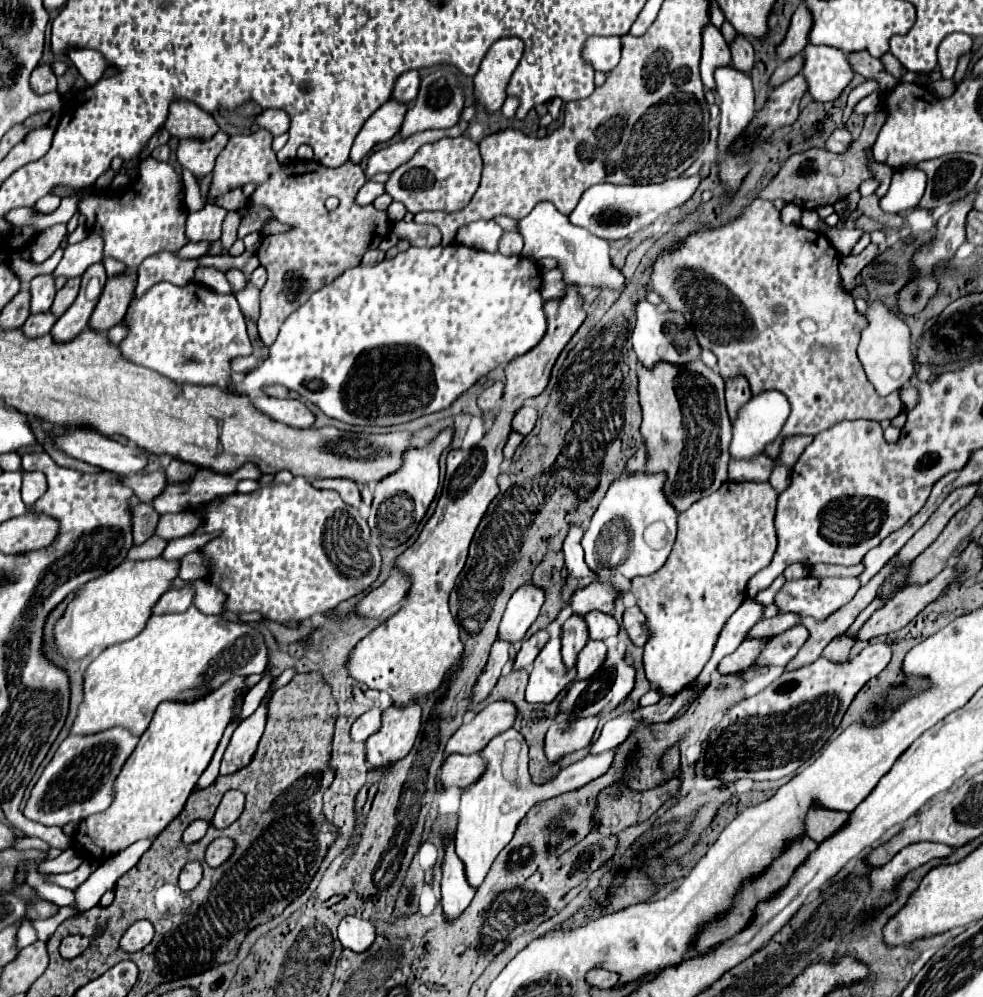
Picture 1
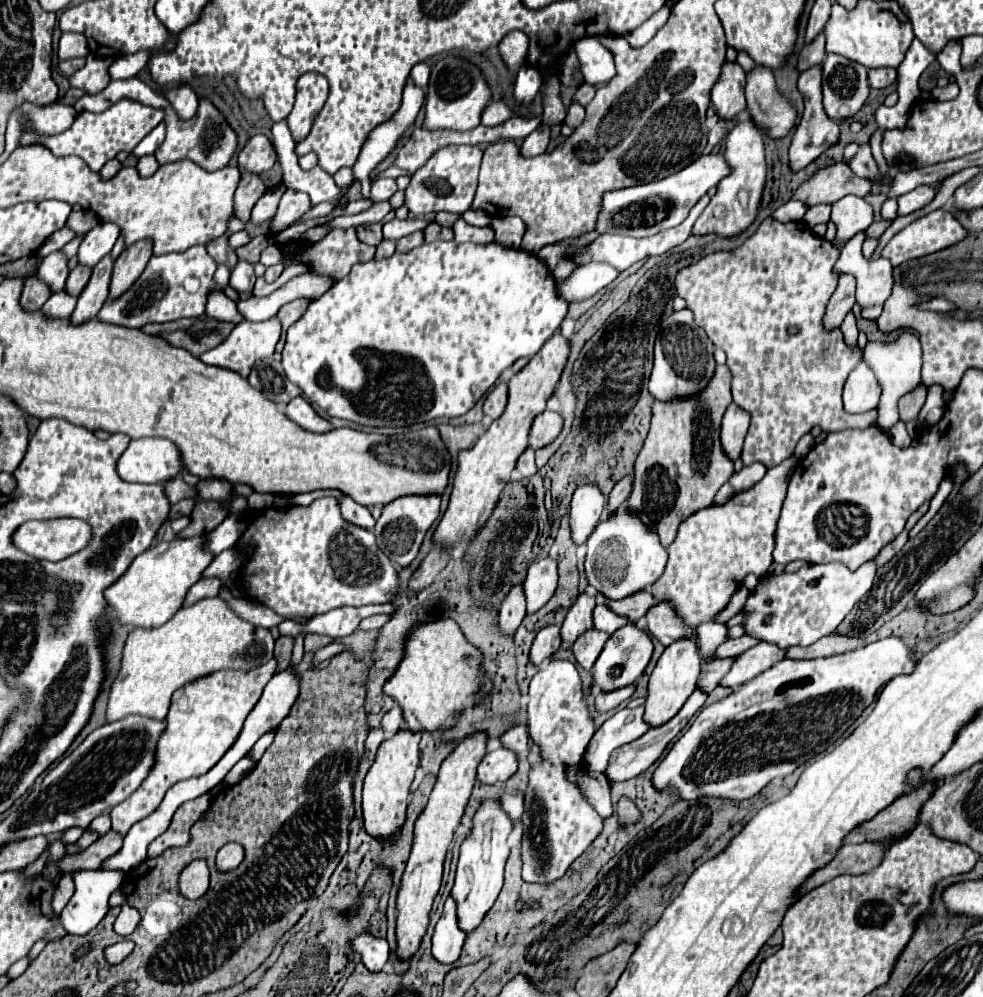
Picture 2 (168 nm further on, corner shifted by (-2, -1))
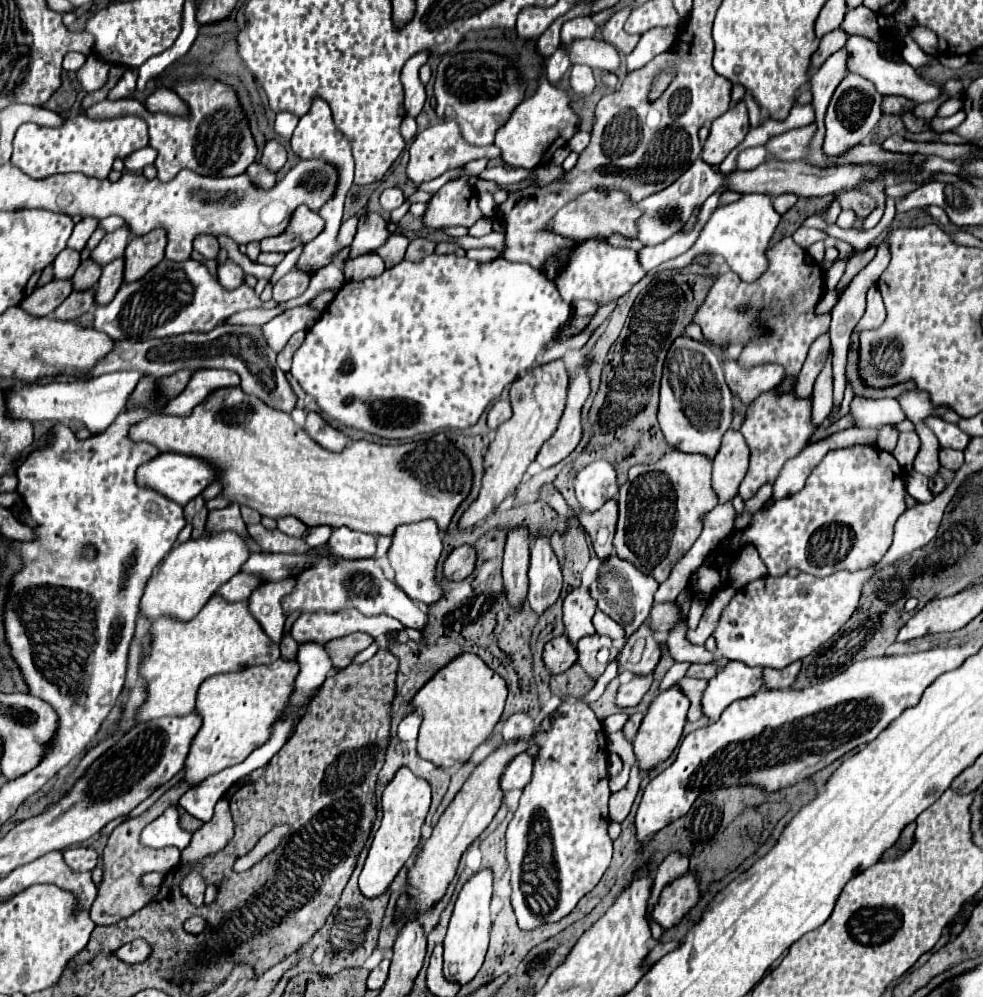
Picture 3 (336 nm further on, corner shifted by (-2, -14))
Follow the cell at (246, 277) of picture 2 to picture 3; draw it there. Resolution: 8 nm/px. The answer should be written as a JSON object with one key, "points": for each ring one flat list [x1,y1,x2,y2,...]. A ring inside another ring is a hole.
{"points":[[228,259,226,263,218,265,218,281,220,281,220,285,222,285,224,289,234,291,236,287,240,287,240,285,244,283,244,271,242,271,236,263,232,263,232,261]]}

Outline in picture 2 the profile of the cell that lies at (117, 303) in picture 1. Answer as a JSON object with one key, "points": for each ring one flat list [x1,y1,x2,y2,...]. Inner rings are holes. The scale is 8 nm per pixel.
{"points":[[136,242,128,246,114,262,112,282,110,282,110,300,124,294,142,274,152,256,152,242]]}

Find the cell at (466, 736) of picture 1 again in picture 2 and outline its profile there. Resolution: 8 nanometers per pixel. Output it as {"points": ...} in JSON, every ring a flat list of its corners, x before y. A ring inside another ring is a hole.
{"points":[[474,734,462,740,454,752,442,762,436,786,432,790,432,796,428,800,426,810,420,814,416,820,414,828,414,846,410,852,410,860,406,864,404,876,402,876,402,886,398,892,398,902,396,902,396,956,398,960,410,960,418,948,420,942,426,934,428,928,428,914,432,908,432,902,440,890,442,882,442,864,446,850,452,842,454,828,460,824,460,818,464,814,464,806,470,798,470,792,474,788,476,780,476,768,480,760,486,754,486,734]]}

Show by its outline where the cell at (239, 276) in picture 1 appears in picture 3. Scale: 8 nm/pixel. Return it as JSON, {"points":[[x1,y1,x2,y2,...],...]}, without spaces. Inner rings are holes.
{"points":[[200,235,196,241,194,241,194,249,204,255,206,259,216,259,218,257,218,251,220,251,220,245,218,245,218,239,216,237,208,237,208,235]]}

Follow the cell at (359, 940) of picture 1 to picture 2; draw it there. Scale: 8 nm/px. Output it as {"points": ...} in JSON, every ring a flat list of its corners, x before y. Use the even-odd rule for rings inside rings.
{"points":[[362,934,352,942,352,948,362,956,362,964,370,972,380,972,388,962,388,942,384,938,374,938,370,934]]}

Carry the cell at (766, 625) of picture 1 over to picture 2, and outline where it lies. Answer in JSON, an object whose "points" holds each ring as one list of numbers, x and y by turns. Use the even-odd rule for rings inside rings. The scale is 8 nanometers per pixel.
{"points":[[740,636,736,640,726,640,722,642,722,646,718,646,718,650,714,650,714,658,734,658,742,654,746,648,752,648,754,644,758,644,758,640,752,636]]}

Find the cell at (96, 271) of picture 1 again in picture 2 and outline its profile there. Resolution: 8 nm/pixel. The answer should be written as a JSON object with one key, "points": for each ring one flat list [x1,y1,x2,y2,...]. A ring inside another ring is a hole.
{"points":[[108,254,94,266,90,282,78,296,78,304,72,314,74,324,82,324,82,322,94,318,98,314,98,310,102,308,102,304,106,302,110,276,112,276,112,264,114,264,114,258]]}

